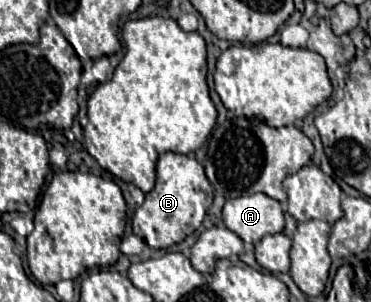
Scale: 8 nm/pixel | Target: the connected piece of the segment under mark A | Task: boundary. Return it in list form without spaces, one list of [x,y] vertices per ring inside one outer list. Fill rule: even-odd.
[[[266,194],[230,198],[222,210],[224,224],[244,242],[256,244],[266,234],[284,230],[284,212],[278,200]]]

